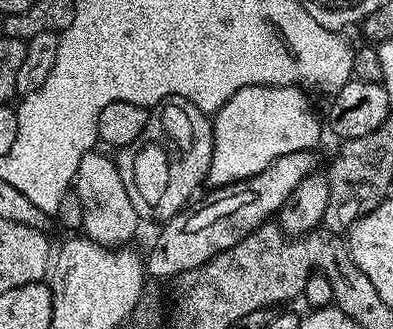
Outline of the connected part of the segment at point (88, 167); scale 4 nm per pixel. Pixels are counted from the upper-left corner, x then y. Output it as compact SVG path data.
M100 151L87 153L77 167L73 192L81 199L83 212L82 232L99 245L123 247L135 237L141 226L141 219L129 203L129 191L125 191L125 183L121 183L121 171L117 171L114 160Z

